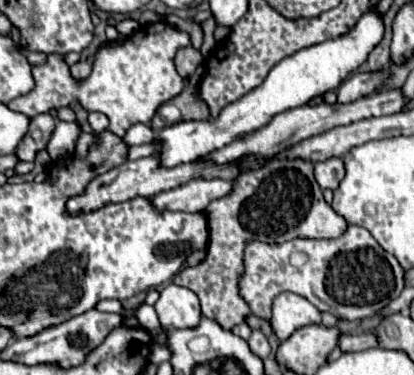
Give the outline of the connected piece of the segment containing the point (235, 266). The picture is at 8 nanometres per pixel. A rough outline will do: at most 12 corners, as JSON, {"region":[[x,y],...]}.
{"region":[[314,165],[242,173],[208,213],[202,263],[174,281],[230,331],[248,241],[332,239],[348,223]]}

